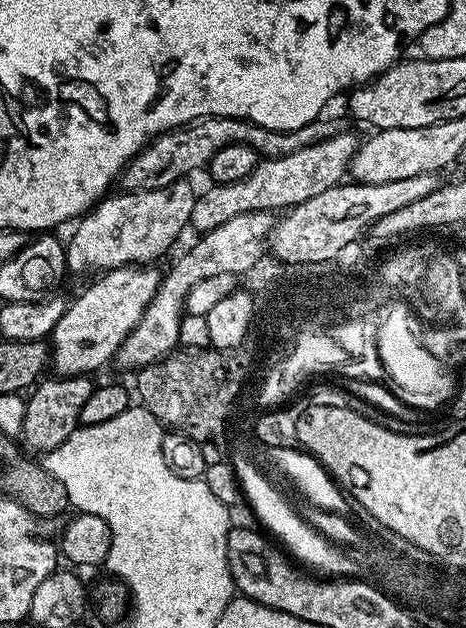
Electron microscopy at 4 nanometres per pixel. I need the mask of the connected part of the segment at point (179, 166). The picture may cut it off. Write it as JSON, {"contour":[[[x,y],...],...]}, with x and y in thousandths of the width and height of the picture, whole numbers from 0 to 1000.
{"contour":[[[448,185],[440,189],[418,189],[397,202],[373,202],[348,215],[324,221],[285,253],[273,260],[258,280],[258,298],[273,304],[324,304],[326,301],[352,301],[376,291],[380,285],[408,282],[414,272],[448,268],[455,250],[481,231],[506,231],[521,228],[541,237],[549,237],[556,248],[590,253],[618,244],[635,244],[644,237],[661,237],[661,231],[678,231],[697,221],[715,221],[727,213],[730,202],[717,189],[685,186],[672,189],[661,199],[624,209],[577,209],[547,196],[534,196],[528,189],[500,189],[498,186]]]}

